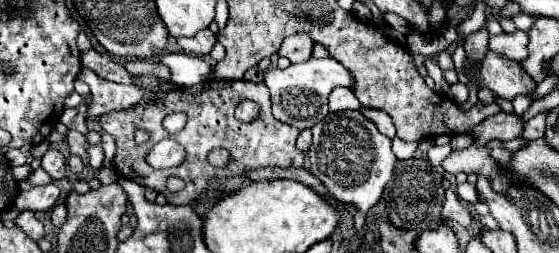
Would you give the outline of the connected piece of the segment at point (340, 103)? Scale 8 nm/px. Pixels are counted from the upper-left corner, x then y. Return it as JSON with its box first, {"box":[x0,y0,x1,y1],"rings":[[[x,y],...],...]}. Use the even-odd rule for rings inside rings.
{"box":[328,88,360,112],"rings":[[[334,88],[334,92],[328,98],[328,106],[330,112],[338,112],[338,110],[360,110],[360,102],[354,96],[354,92],[350,88]]]}

